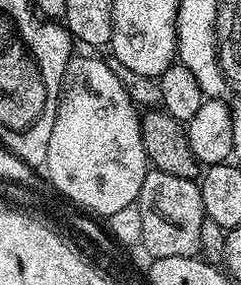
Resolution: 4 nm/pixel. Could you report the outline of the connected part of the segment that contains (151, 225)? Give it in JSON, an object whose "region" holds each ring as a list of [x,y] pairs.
{"region":[[[156,169],[146,170],[135,204],[142,218],[140,246],[146,247],[153,259],[196,256],[201,251],[200,229],[206,217],[201,189],[194,180],[171,177],[171,173]]]}

